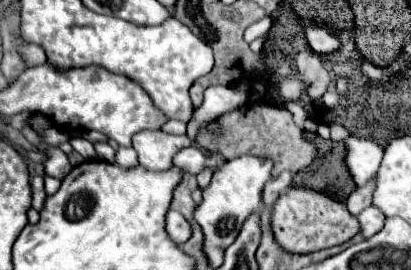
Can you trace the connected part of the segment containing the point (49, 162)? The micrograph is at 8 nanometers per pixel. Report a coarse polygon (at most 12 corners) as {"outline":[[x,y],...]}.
{"outline":[[49,148],[43,162],[45,174],[63,180],[73,168],[67,154]]}

